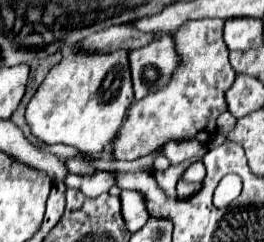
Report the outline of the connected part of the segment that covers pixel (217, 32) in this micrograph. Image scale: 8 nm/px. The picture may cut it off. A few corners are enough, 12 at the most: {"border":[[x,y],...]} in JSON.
{"border":[[217,18],[173,34],[179,66],[133,102],[113,142],[137,160],[205,142],[237,76]]}

